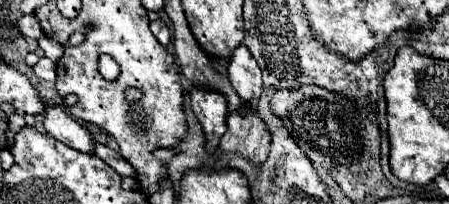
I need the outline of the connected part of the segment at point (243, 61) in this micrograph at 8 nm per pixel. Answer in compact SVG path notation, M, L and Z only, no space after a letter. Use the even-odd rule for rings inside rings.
M239 45L227 59L229 81L245 103L253 103L261 95L261 69L245 45Z

